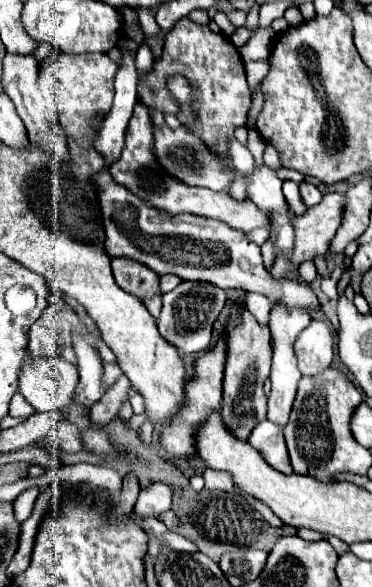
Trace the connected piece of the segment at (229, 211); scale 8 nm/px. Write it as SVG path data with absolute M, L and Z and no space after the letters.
M137 104L133 110L133 116L129 120L125 150L123 150L119 162L109 168L113 180L117 180L119 184L129 188L133 194L141 196L143 200L149 200L157 208L163 208L171 214L189 212L189 214L197 214L197 216L205 216L205 218L215 218L215 220L227 222L229 226L233 226L235 230L241 230L241 232L249 232L249 230L259 228L259 226L263 226L263 228L271 226L271 218L249 200L237 202L227 192L193 188L193 186L187 186L187 184L173 180L169 174L165 174L165 172L161 172L161 168L157 168L157 162L153 160L151 146L153 146L153 134L151 134L149 108L145 108L143 104Z

